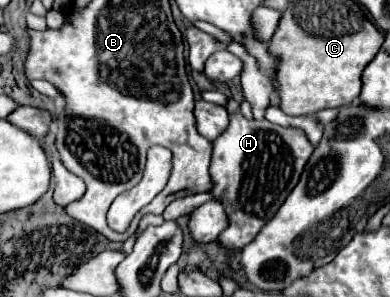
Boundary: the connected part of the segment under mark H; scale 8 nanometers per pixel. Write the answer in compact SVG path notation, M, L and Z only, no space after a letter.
M241 114L231 116L231 126L213 142L213 188L209 194L219 200L229 218L229 226L219 234L217 242L229 252L241 252L261 228L277 214L299 174L313 152L313 144L299 128L285 128L269 120L245 120Z

